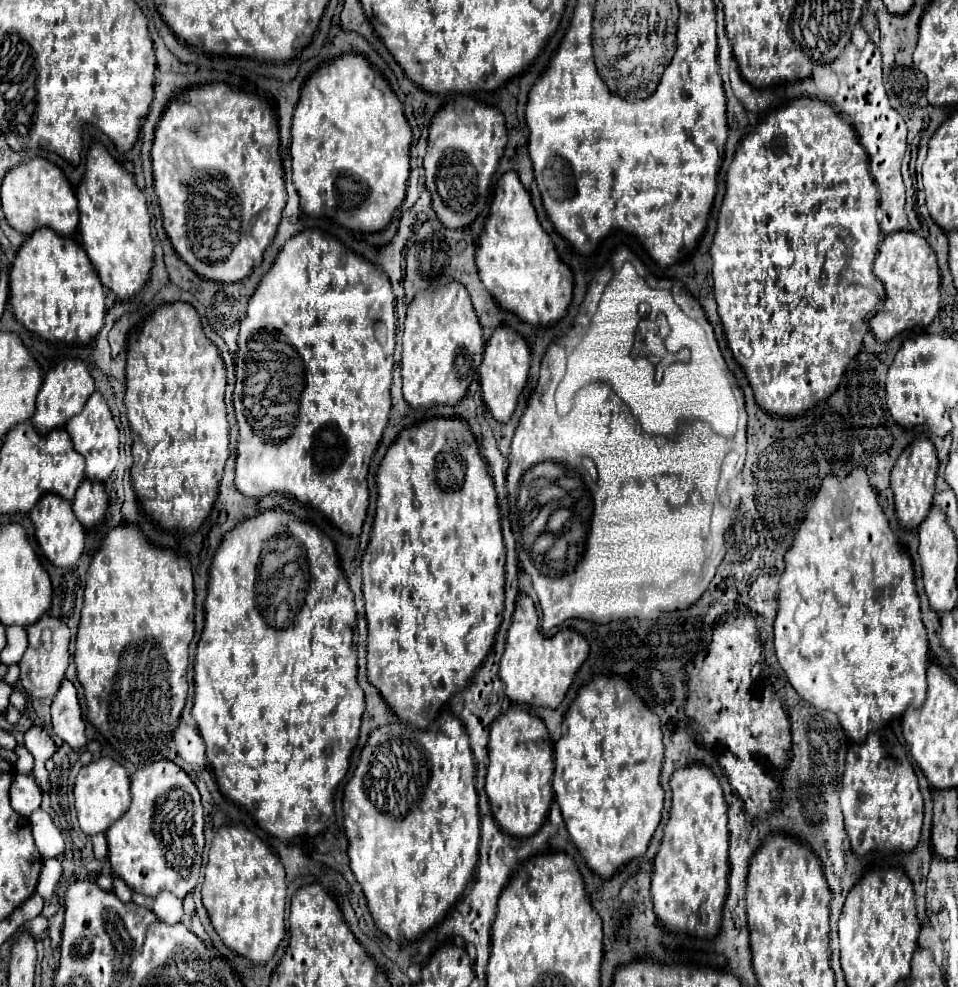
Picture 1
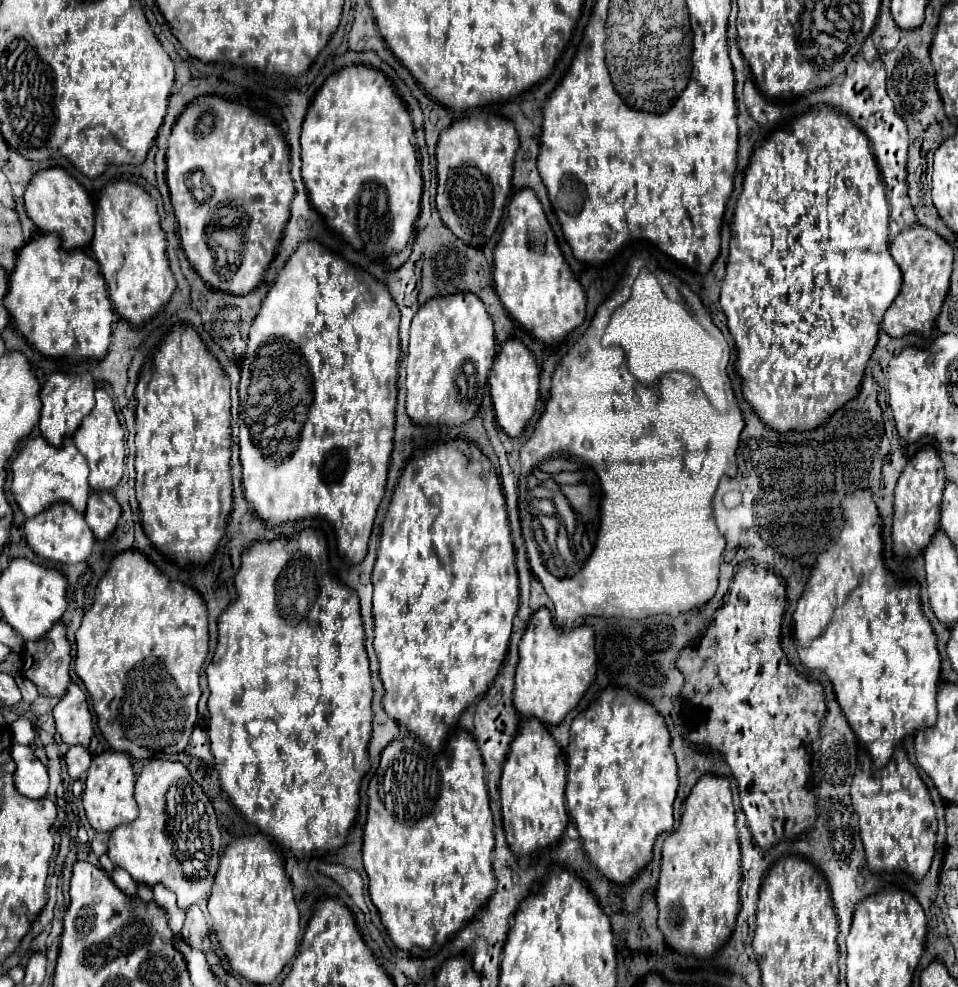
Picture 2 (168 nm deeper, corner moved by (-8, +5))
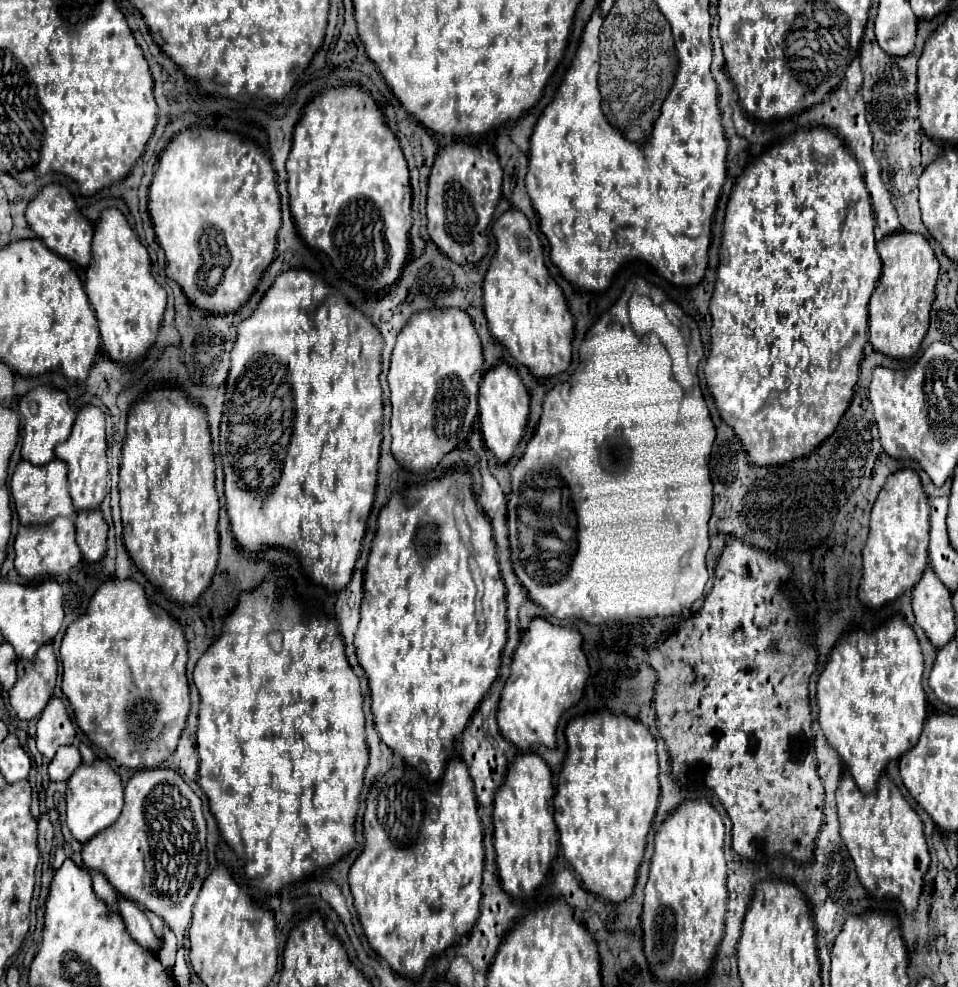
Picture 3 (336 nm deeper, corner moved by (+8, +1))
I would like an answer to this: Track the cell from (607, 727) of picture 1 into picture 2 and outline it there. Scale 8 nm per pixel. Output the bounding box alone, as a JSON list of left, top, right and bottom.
[566,688,678,884]

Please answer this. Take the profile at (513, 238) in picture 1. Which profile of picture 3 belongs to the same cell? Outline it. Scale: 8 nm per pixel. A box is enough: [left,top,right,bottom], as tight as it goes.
[484,210,574,378]

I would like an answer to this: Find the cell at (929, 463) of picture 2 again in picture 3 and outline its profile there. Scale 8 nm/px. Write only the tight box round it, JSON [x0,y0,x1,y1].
[858,468,930,612]

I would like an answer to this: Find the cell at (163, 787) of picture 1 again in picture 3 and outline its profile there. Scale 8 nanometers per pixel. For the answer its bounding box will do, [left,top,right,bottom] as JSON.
[82,770,208,938]

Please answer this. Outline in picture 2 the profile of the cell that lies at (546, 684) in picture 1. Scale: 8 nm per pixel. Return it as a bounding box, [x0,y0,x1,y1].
[514,608,596,724]

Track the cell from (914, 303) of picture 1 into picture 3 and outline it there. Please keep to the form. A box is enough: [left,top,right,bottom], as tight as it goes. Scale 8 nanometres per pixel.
[870,232,938,360]

